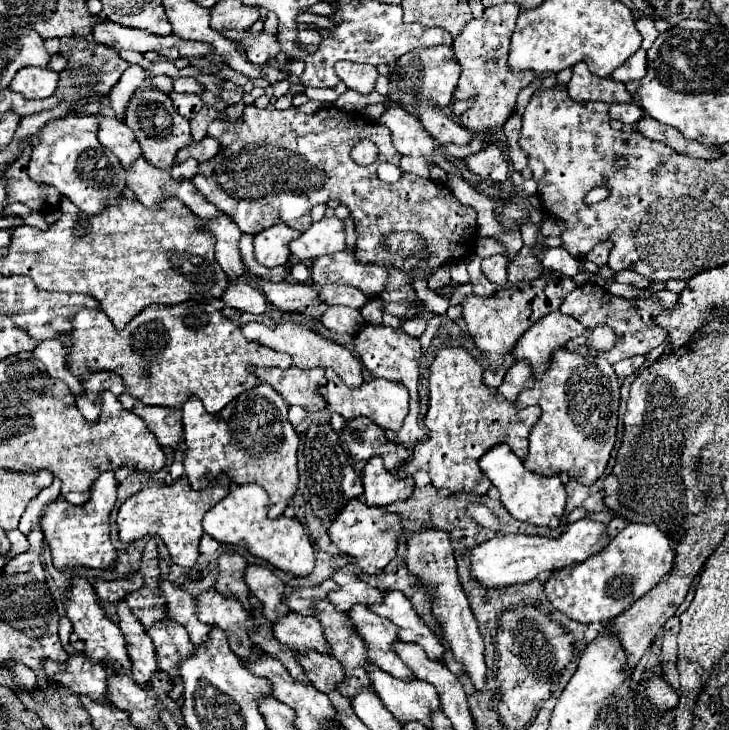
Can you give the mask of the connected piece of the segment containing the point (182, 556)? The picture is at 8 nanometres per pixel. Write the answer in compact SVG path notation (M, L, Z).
M186 478L176 480L172 486L150 486L142 488L138 494L130 496L118 512L116 524L118 524L118 538L120 542L136 542L146 536L160 536L166 544L172 562L178 566L192 568L200 556L198 544L202 538L202 518L204 514L214 506L214 502L220 502L228 494L230 482L214 482L212 486L206 486L204 490L192 490Z

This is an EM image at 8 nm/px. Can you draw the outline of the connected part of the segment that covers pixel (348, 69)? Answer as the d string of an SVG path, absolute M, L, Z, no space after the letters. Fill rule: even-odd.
M346 60L336 64L336 74L350 90L356 90L364 96L368 96L374 90L374 84L378 78L378 70L374 66L346 62Z

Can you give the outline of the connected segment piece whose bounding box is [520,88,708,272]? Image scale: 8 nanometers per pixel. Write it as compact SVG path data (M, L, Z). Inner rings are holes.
M550 88L530 100L522 116L520 148L530 156L530 168L534 172L534 180L538 182L542 210L554 220L564 220L568 226L568 230L562 232L564 248L574 258L584 258L592 250L592 246L596 246L596 242L610 240L614 242L614 248L610 252L608 266L614 272L640 266L640 250L636 250L636 230L640 230L640 222L644 222L648 206L652 206L652 202L660 202L660 194L700 194L700 198L706 198L708 190L708 160L682 156L660 142L644 138L638 130L628 134L622 130L612 130L608 104L572 102L566 88ZM618 156L628 156L628 164L616 170L614 162ZM600 184L610 190L610 196L600 204L586 204L584 196Z

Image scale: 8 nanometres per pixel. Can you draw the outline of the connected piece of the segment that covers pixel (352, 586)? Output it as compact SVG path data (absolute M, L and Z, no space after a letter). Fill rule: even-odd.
M346 568L346 574L344 570L338 570L334 574L334 582L340 586L336 592L330 592L328 594L328 600L336 606L336 610L340 612L348 612L354 604L364 604L364 606L370 606L370 604L380 604L384 602L384 594L378 590L378 588L372 588L370 584L366 584L364 580L360 580L352 570Z

